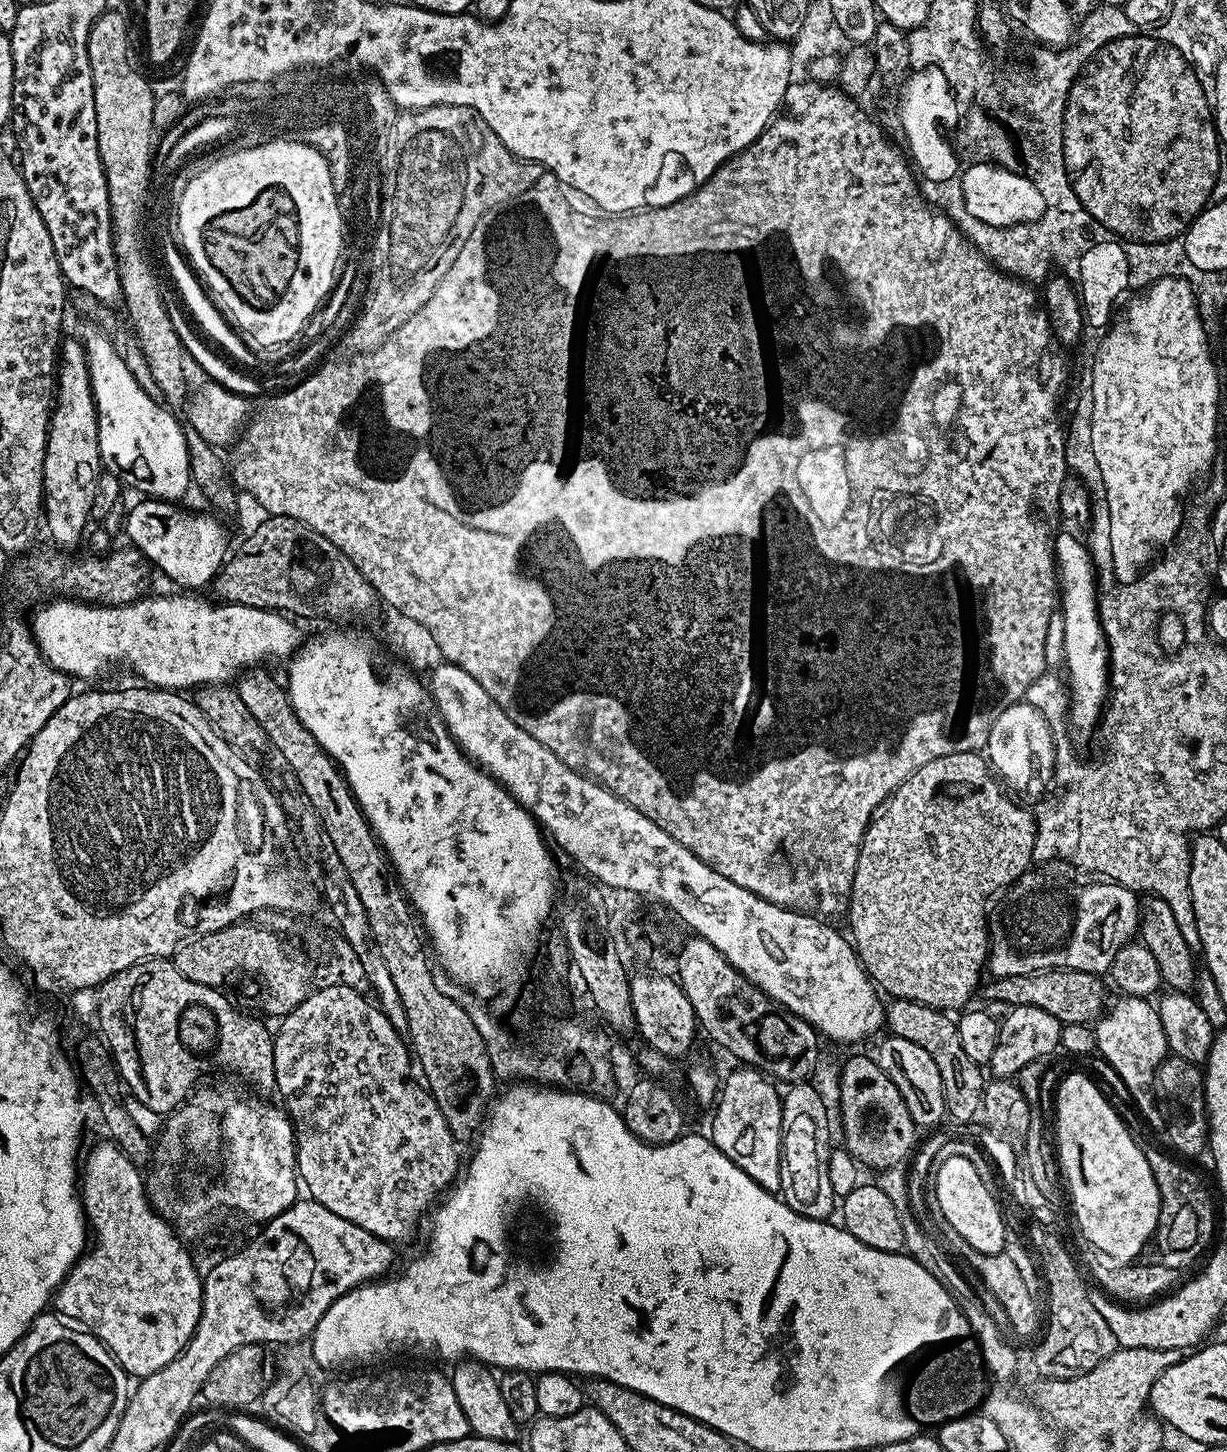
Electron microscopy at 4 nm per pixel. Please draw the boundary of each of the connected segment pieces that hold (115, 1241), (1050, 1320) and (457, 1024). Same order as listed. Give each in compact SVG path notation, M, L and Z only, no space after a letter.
M105 1142L106 1144L96 1144L87 1152L82 1160L82 1203L84 1205L84 1215L86 1223L90 1229L91 1247L85 1251L84 1255L76 1261L76 1264L69 1270L68 1277L61 1283L56 1290L54 1297L54 1308L61 1317L75 1322L81 1329L87 1330L107 1348L109 1354L117 1360L121 1368L132 1378L143 1378L162 1370L188 1345L188 1339L194 1334L198 1326L198 1318L202 1310L202 1298L204 1297L204 1286L201 1273L196 1273L196 1264L192 1261L192 1256L187 1252L185 1243L177 1236L175 1228L158 1215L147 1200L146 1186L144 1180L140 1177L141 1169L128 1157L116 1143Z
M1033 1223L1031 1227L1038 1268L1043 1283L1044 1280L1048 1283L1048 1316L1046 1312L1044 1338L1036 1348L1036 1368L1041 1372L1041 1377L1049 1380L1074 1378L1114 1354L1118 1345L1105 1319L1091 1305L1089 1285L1084 1285L1084 1280L1080 1277L1081 1269L1074 1256L1072 1261L1067 1246L1047 1227L1038 1223Z
M257 666L247 669L236 682L237 692L250 711L252 717L260 723L260 727L266 732L270 740L271 747L282 756L282 761L287 767L294 770L298 777L302 789L307 793L314 808L316 808L322 824L324 834L331 839L334 847L342 858L348 871L350 879L358 891L358 895L366 910L370 936L374 946L384 962L387 979L393 983L397 990L401 1006L407 1018L407 1037L411 1053L424 1074L423 1081L431 1093L434 1100L438 1103L438 1108L442 1110L442 1116L446 1118L448 1129L452 1132L457 1141L464 1142L470 1134L470 1129L479 1125L478 1116L487 1109L489 1102L495 1097L498 1081L493 1073L490 1057L488 1056L488 1046L486 1036L474 1025L468 1012L460 1006L454 999L442 994L435 986L433 980L433 969L428 964L428 958L424 952L420 940L421 933L417 925L408 922L412 918L409 901L401 888L401 885L391 876L391 867L380 847L376 837L372 833L372 828L364 816L355 796L349 790L348 782L339 769L339 765L329 758L317 744L317 739L301 724L297 718L292 704L288 700L285 687L280 685L265 671L266 668Z

